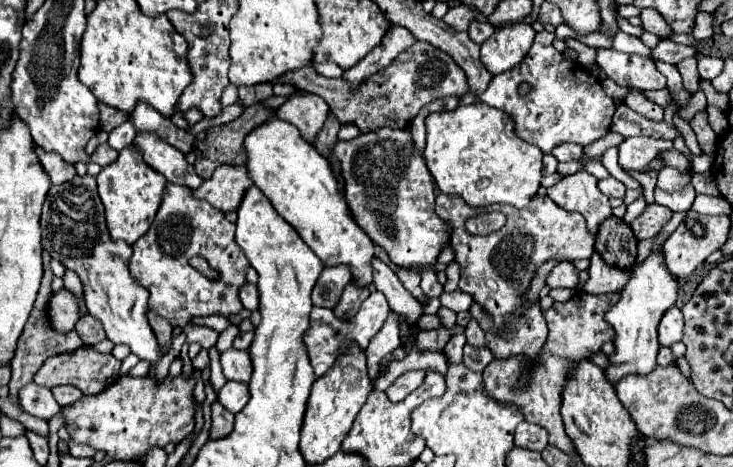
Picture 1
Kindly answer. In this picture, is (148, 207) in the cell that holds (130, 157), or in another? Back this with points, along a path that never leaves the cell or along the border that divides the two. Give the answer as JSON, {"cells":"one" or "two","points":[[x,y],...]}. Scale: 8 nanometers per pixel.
{"cells":"one","points":[[137,199]]}

